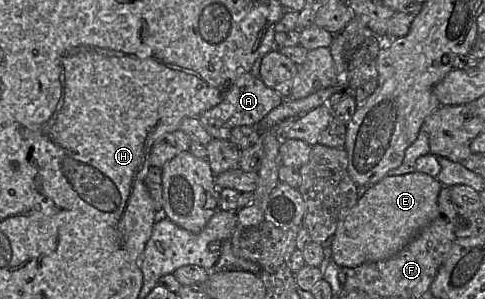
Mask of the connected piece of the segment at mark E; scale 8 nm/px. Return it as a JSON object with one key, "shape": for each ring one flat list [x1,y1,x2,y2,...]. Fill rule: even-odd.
{"shape":[[417,170,386,176,369,186,333,235,331,257,335,263,354,268,396,255,438,216,438,195,442,186,436,177]]}

